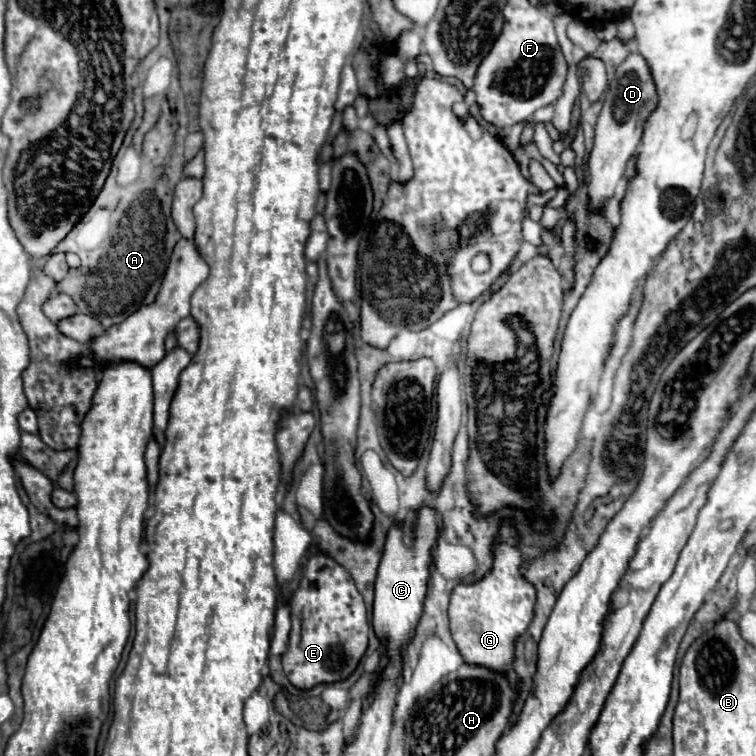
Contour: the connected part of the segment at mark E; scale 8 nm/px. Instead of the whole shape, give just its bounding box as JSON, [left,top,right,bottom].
[283,554,367,690]

